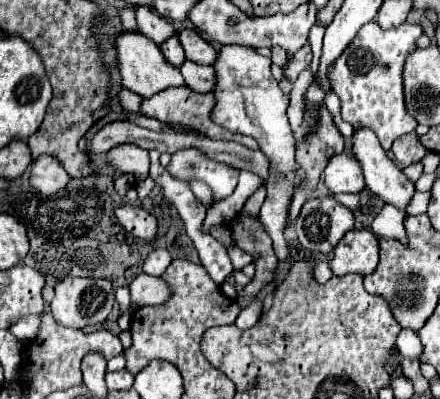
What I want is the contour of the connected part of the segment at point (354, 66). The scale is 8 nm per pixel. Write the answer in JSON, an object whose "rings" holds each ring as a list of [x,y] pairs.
{"rings":[[[369,21],[361,27],[347,51],[343,51],[343,55],[335,61],[335,71],[331,71],[333,93],[341,99],[341,119],[351,123],[355,129],[371,129],[385,151],[391,149],[397,137],[407,135],[417,127],[415,117],[409,115],[405,107],[403,67],[407,55],[417,49],[417,39],[421,35],[423,27],[417,23],[403,23],[385,31],[375,21]]]}

